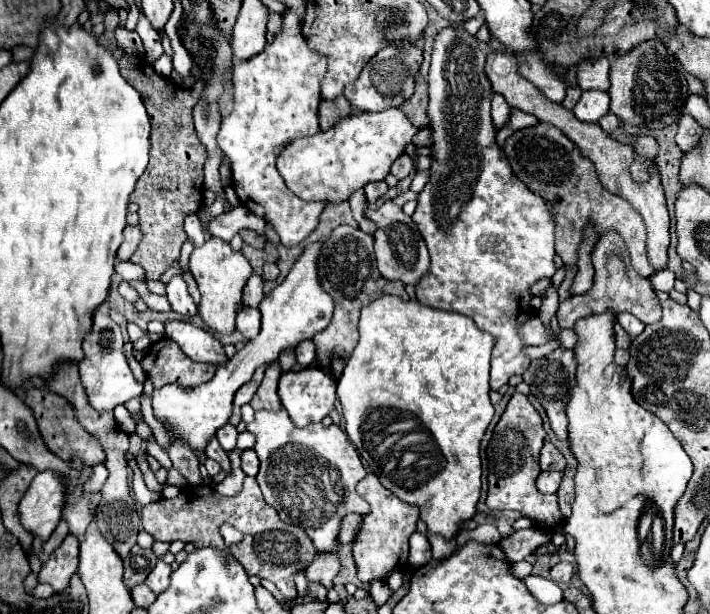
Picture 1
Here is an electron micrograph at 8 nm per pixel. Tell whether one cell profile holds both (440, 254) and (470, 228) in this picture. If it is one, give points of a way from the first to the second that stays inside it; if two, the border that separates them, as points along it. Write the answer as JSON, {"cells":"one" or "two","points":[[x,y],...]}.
{"cells":"one","points":[[468,251]]}

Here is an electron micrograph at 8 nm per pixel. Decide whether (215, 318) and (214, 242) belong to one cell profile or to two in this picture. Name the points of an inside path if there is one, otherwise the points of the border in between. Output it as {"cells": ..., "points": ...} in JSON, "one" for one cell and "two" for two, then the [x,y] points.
{"cells":"one","points":[[218,299],[219,273]]}

